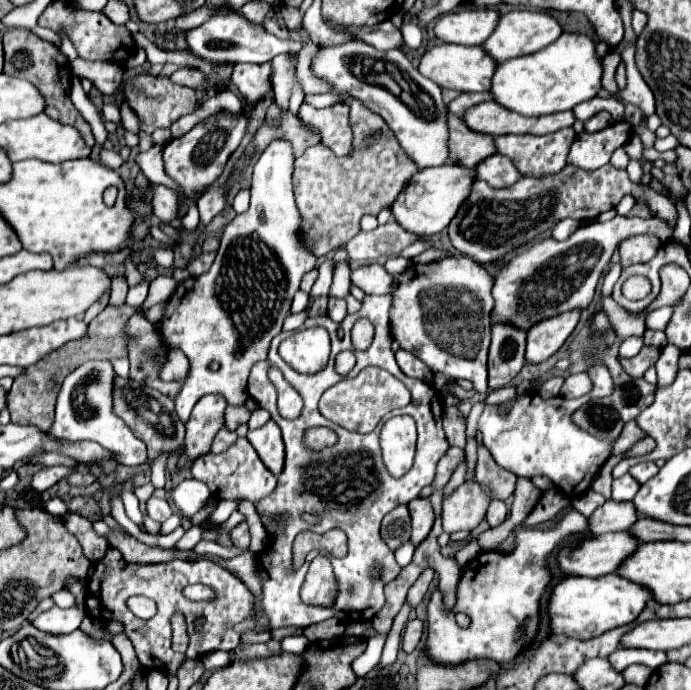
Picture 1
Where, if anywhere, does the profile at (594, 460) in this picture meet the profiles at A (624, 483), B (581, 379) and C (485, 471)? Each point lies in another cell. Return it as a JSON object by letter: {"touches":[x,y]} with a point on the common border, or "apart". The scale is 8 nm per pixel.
{"A":"apart","B":{"touches":[584,394]},"C":{"touches":[497,463]}}

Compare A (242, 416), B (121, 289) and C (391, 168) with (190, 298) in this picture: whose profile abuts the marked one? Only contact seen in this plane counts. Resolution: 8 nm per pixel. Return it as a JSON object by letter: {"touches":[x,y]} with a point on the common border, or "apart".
{"A":{"touches":[236,405]},"B":"apart","C":{"touches":[299,213]}}

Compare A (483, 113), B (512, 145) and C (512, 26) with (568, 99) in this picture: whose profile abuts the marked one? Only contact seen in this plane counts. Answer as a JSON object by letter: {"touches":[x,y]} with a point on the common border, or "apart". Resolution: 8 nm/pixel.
{"A":{"touches":[524,114]},"B":"apart","C":{"touches":[532,52]}}

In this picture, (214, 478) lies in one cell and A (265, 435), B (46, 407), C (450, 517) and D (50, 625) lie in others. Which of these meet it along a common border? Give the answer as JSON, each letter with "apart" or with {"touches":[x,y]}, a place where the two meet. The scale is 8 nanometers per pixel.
{"A":{"touches":[259,456]},"B":"apart","C":"apart","D":"apart"}

